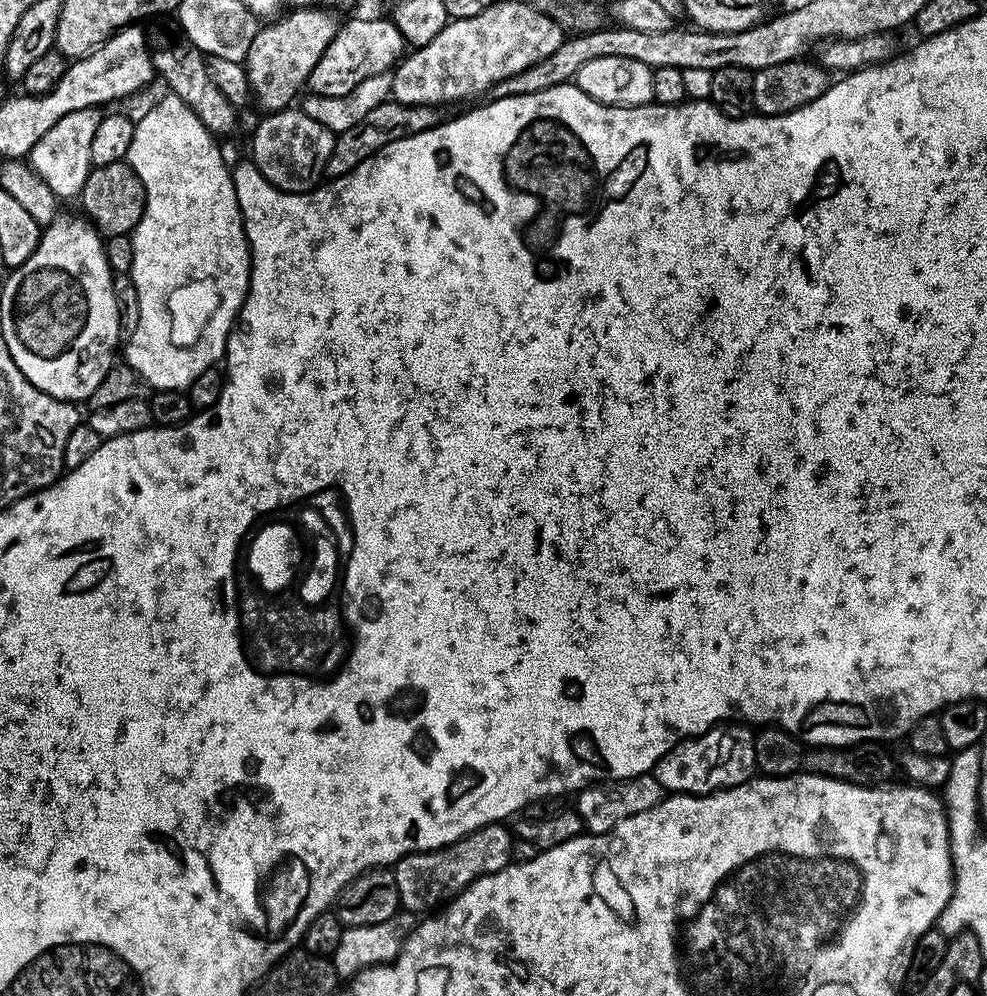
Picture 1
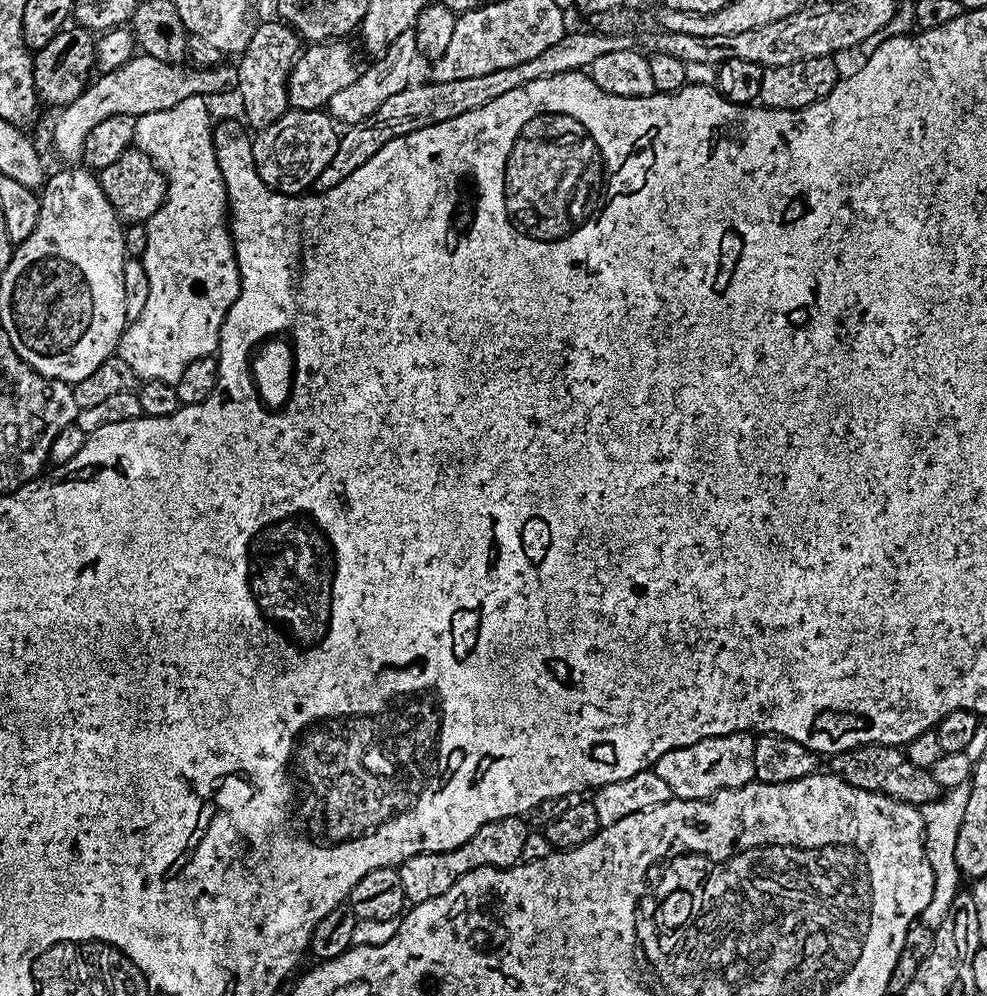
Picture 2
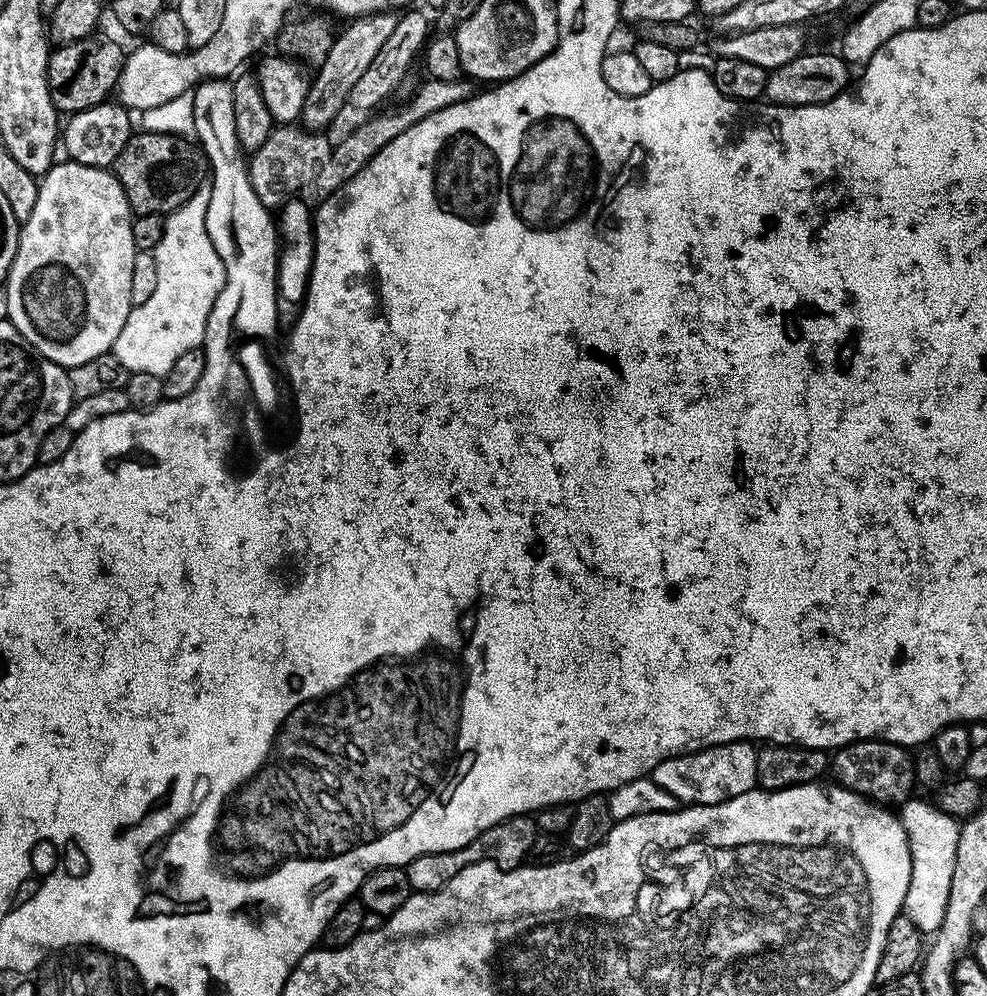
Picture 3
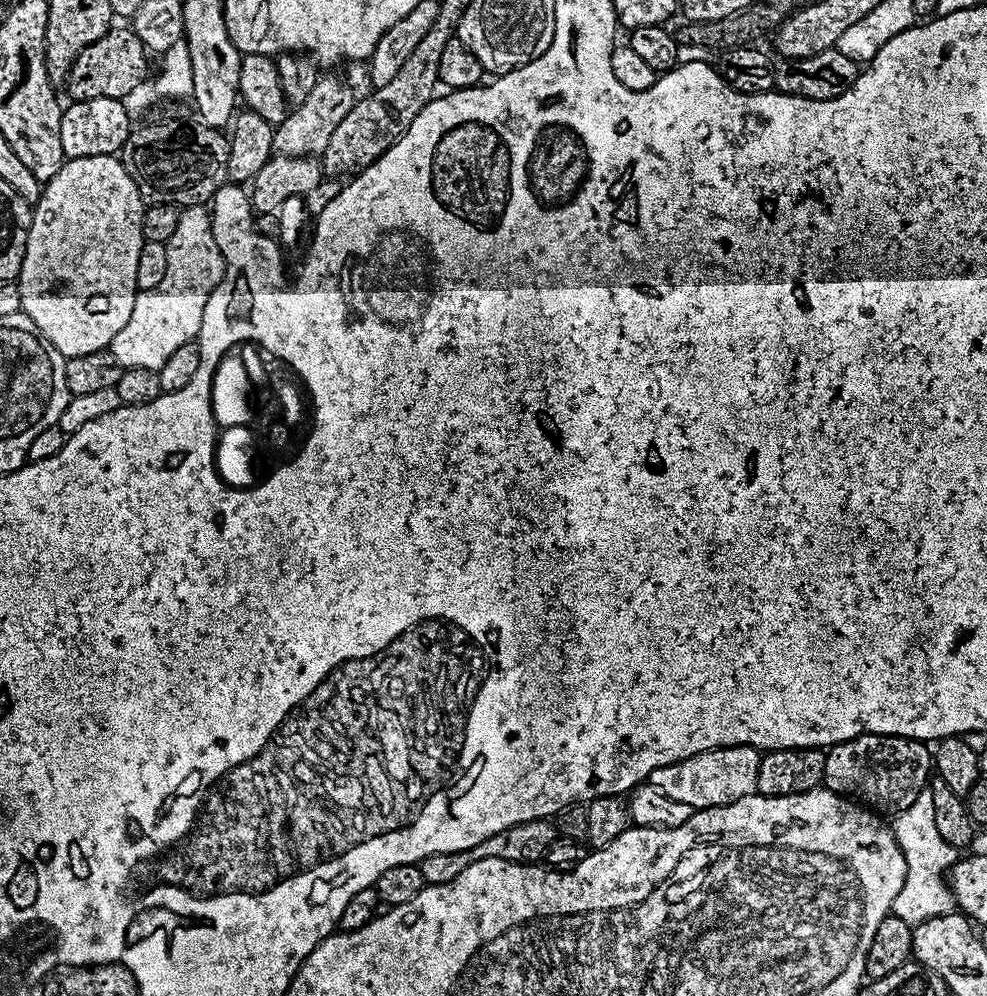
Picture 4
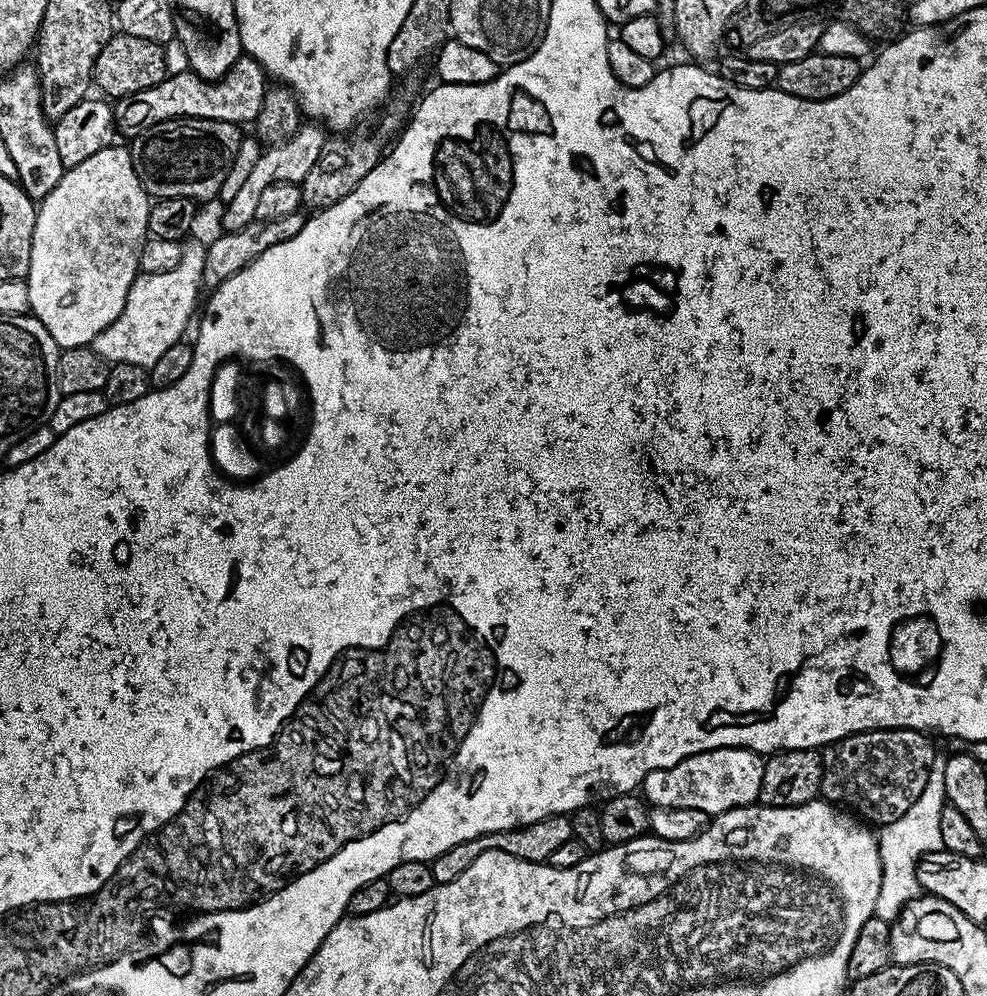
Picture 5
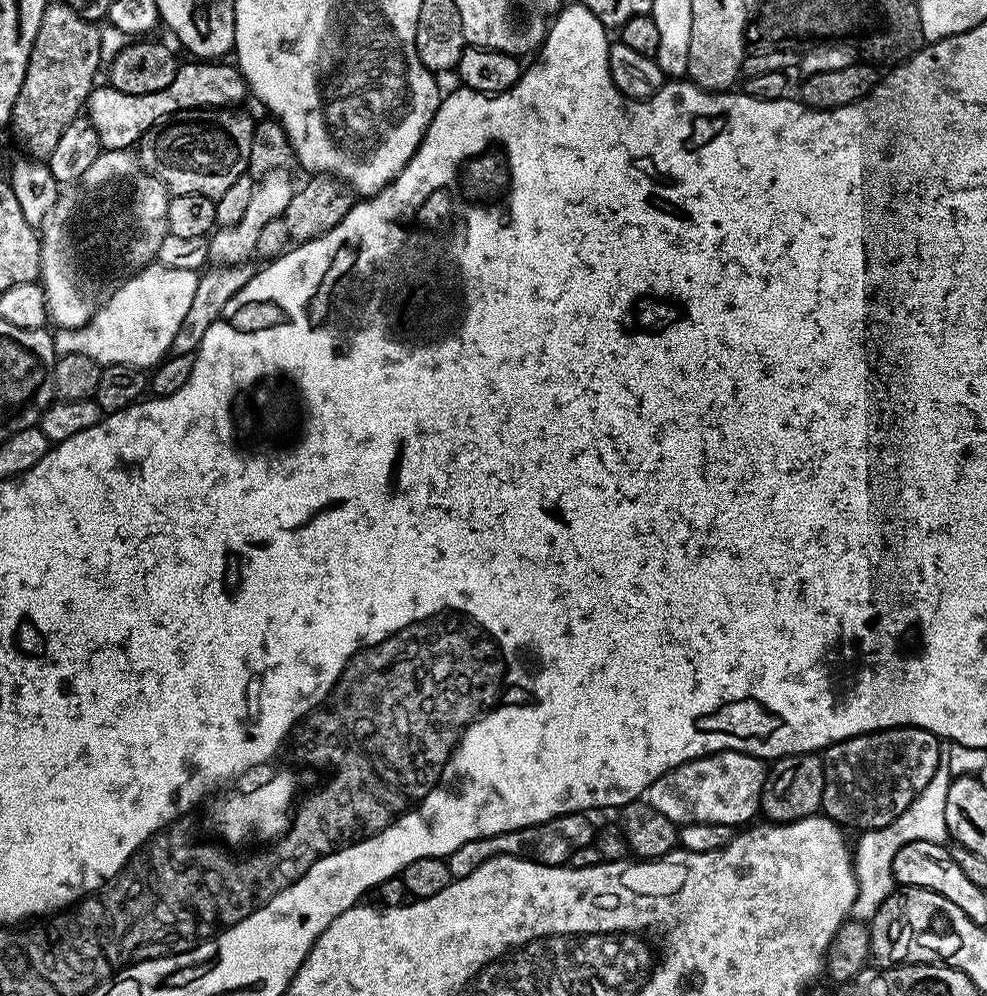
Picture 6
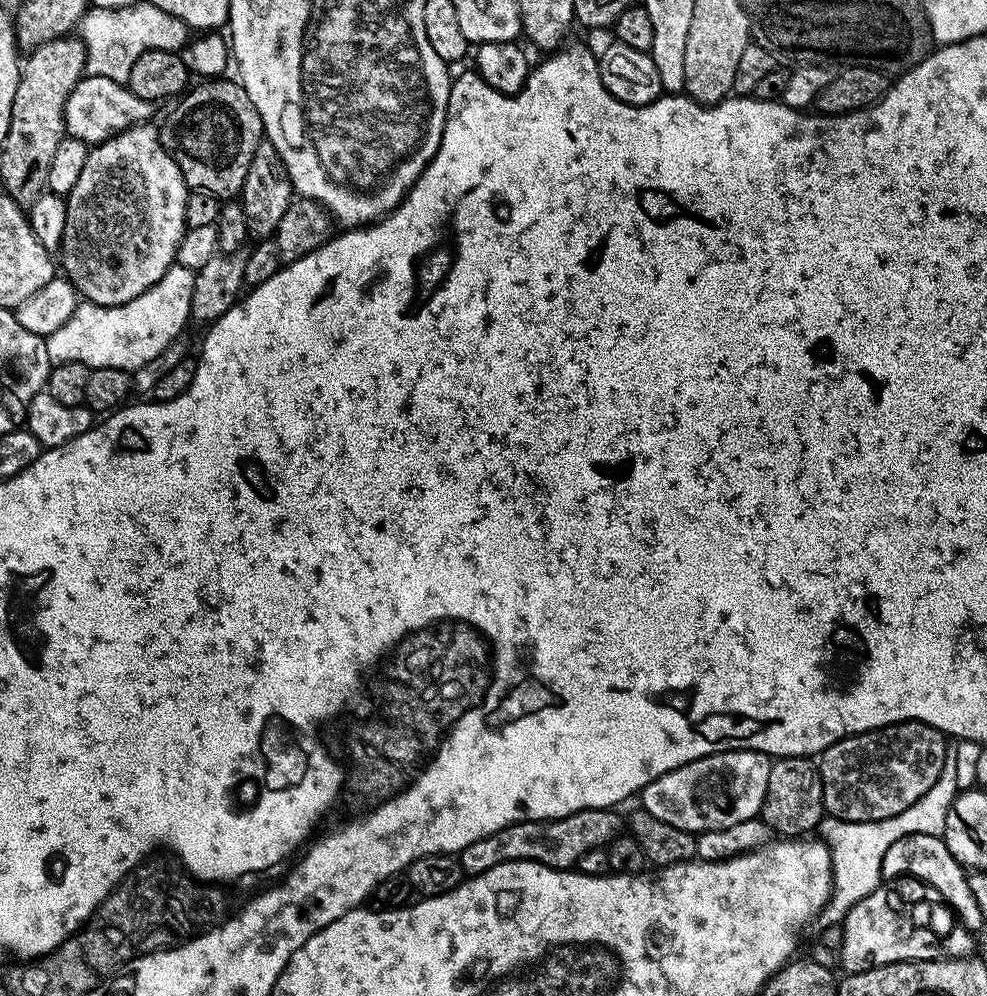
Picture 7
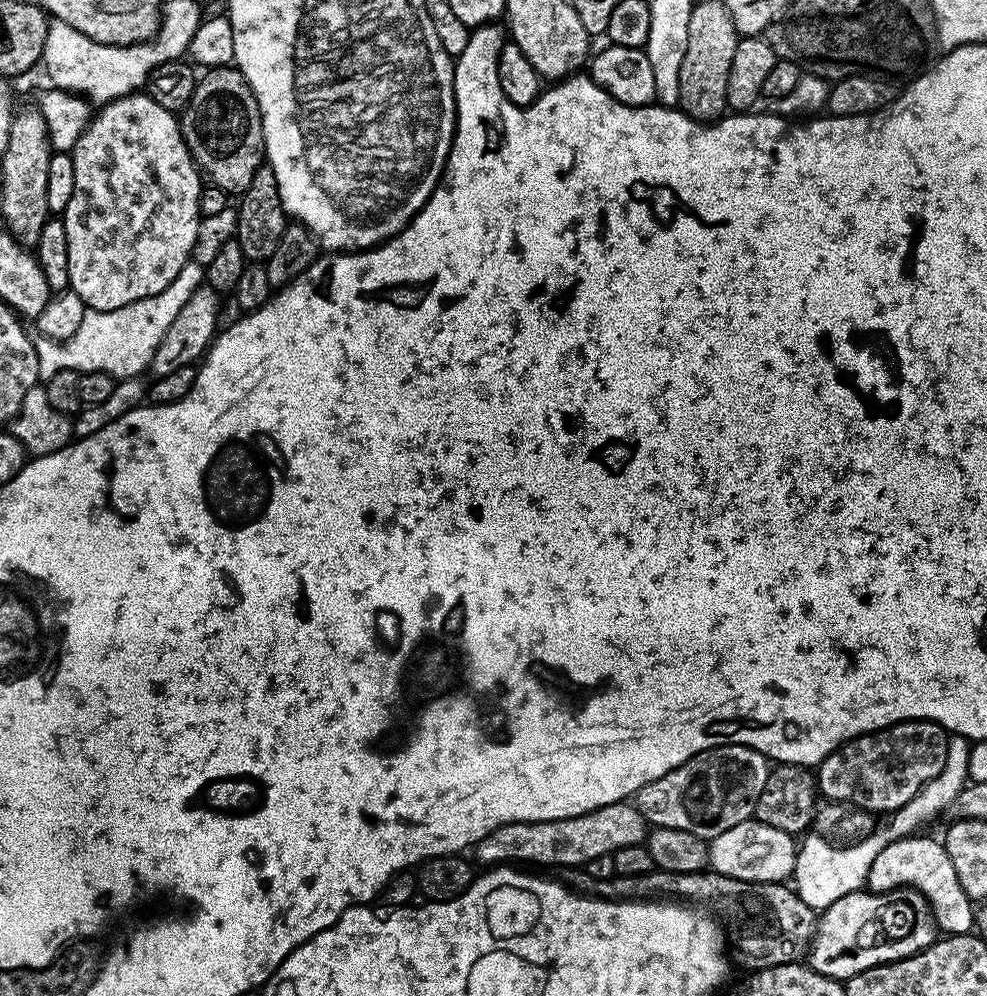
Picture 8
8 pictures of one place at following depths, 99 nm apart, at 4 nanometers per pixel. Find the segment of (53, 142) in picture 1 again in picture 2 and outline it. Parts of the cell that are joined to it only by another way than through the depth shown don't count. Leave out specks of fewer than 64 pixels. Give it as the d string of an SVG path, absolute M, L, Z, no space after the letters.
M133 54L126 63L115 68L113 72L97 75L89 83L74 102L63 105L59 109L60 117L56 120L56 129L52 132L52 140L56 148L65 156L65 161L76 162L83 157L86 134L102 118L111 116L141 116L154 114L154 110L170 110L170 106L178 106L182 98L191 96L211 97L211 92L220 92L236 79L235 67L229 66L192 66L189 72L183 72L180 64L158 62L158 58L150 58L143 54Z

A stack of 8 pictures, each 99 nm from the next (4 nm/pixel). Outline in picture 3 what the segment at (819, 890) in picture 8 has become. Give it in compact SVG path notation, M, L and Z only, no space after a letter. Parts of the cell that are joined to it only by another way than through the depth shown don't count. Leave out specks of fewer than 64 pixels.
M909 798L899 805L898 815L908 835L912 855L912 881L904 899L903 911L912 919L922 934L935 934L942 919L942 894L950 882L948 869L958 846L960 824L956 817L947 816L939 808L924 800Z

